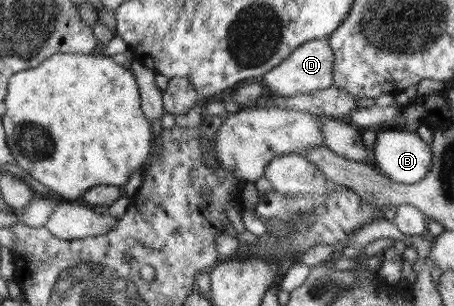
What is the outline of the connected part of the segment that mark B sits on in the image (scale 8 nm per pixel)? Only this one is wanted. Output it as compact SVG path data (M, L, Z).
M396 129L381 130L377 133L375 148L373 149L373 166L392 181L399 184L421 182L430 173L432 164L432 145L425 143L417 131Z

